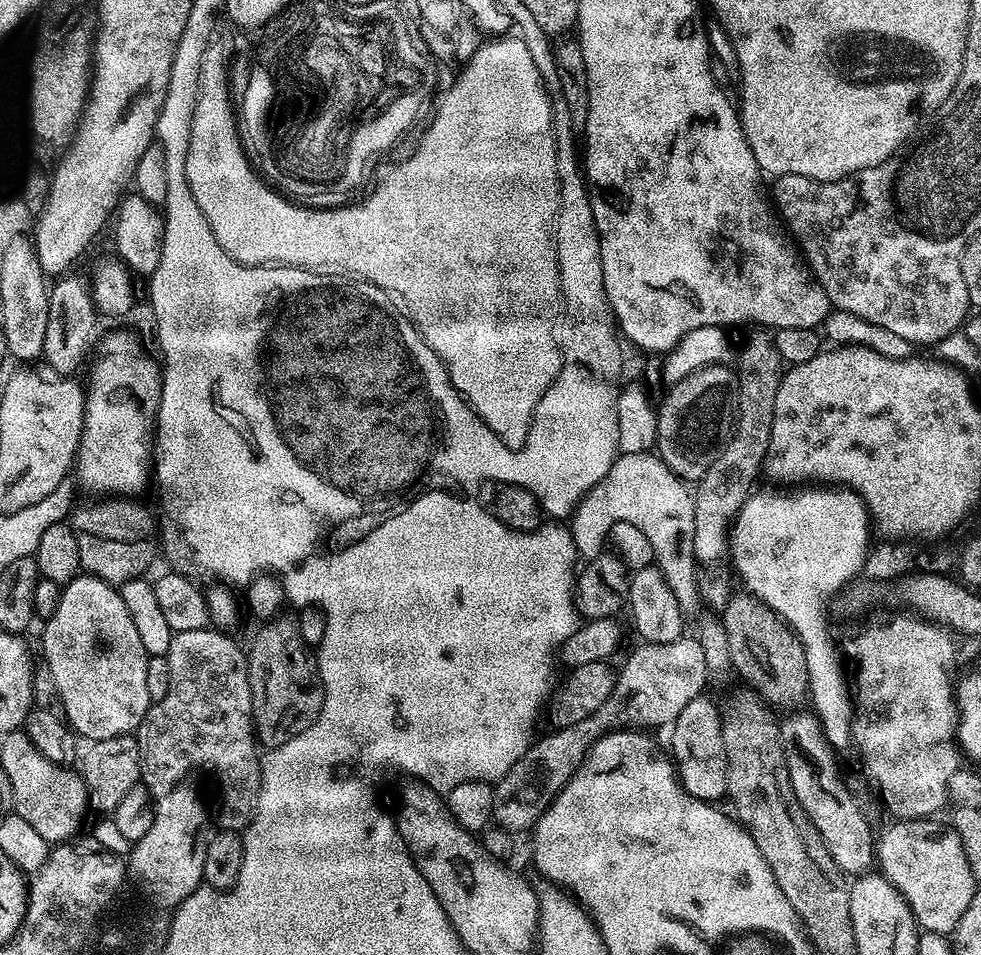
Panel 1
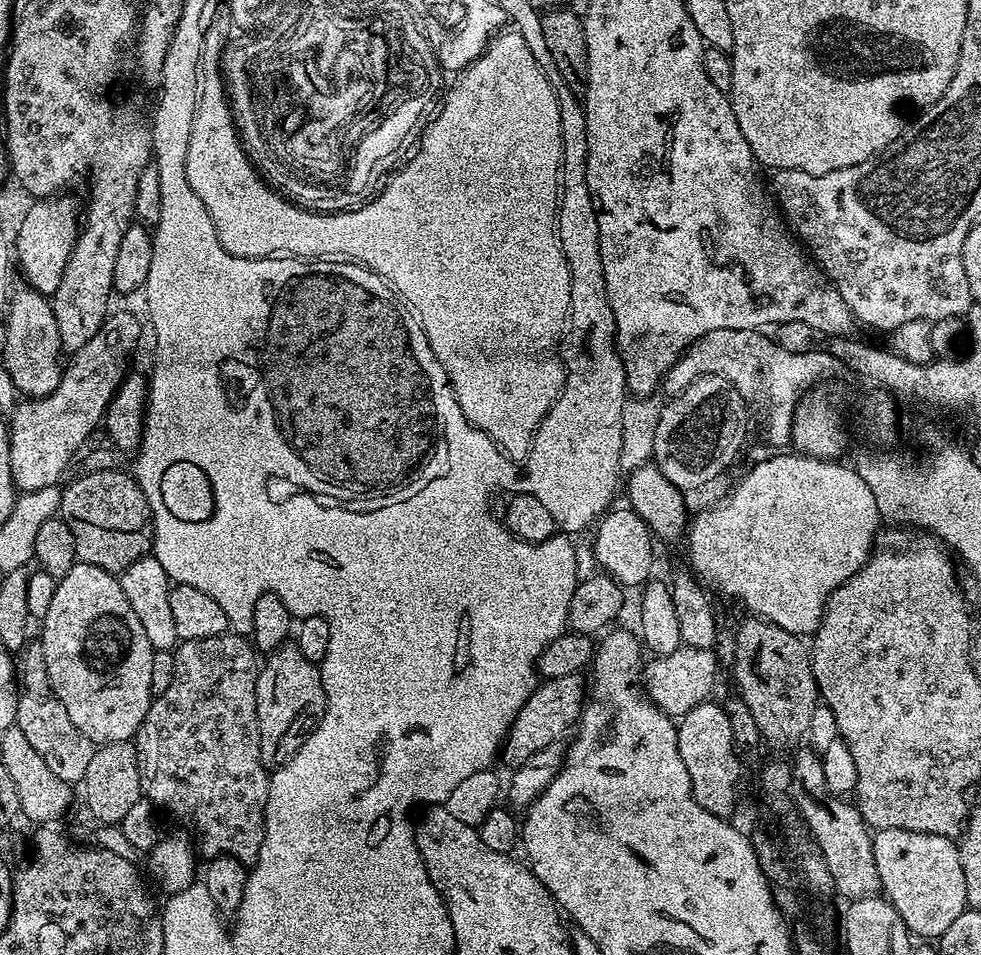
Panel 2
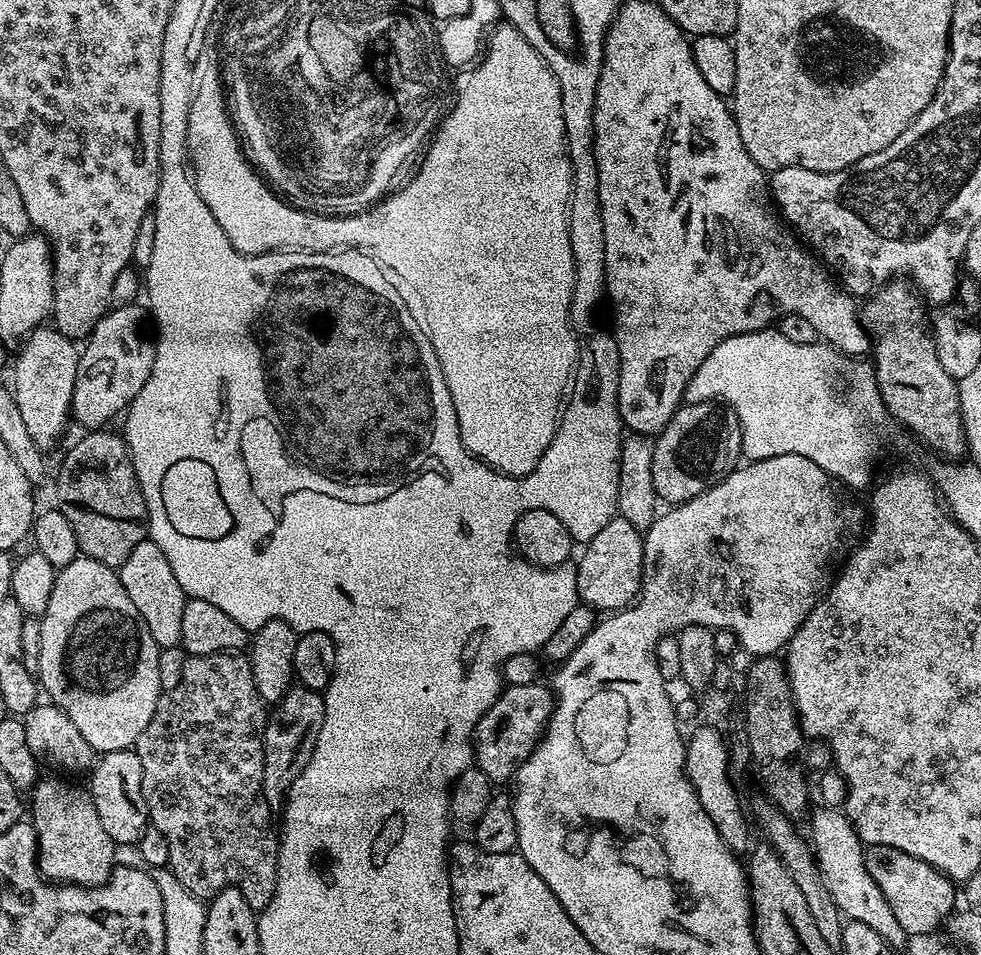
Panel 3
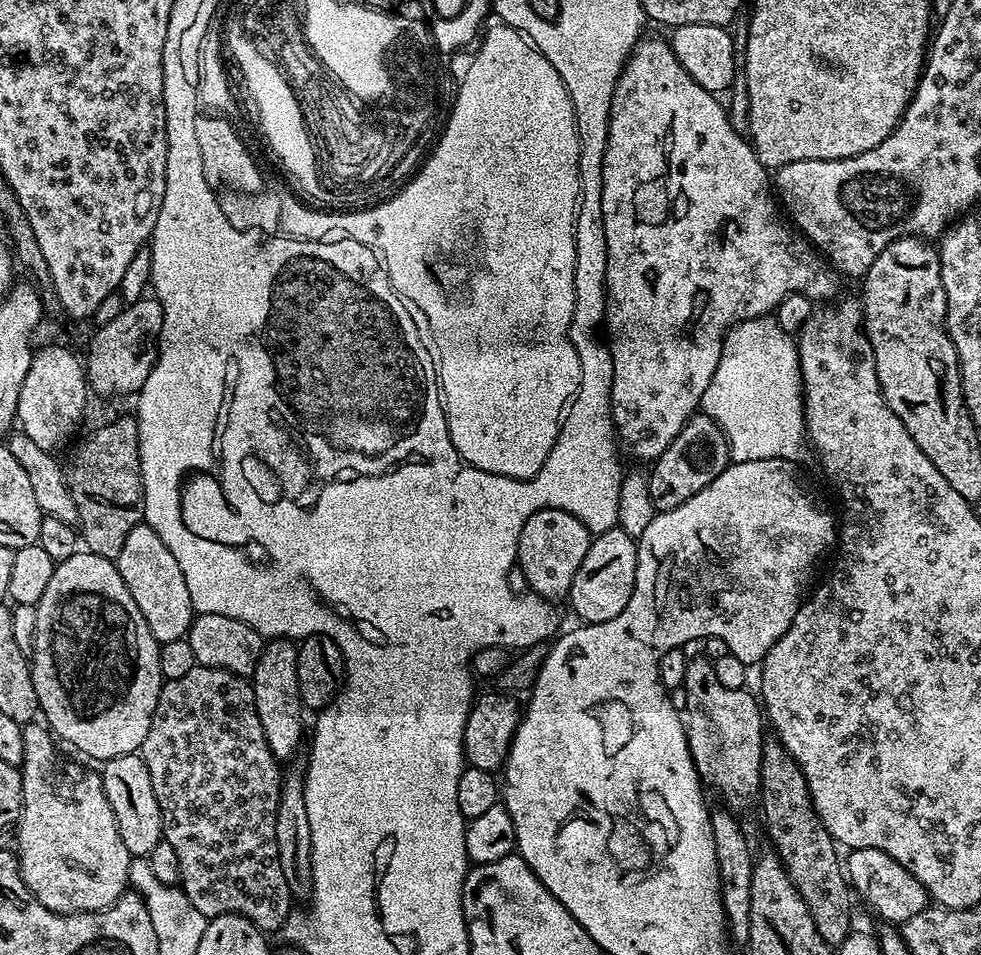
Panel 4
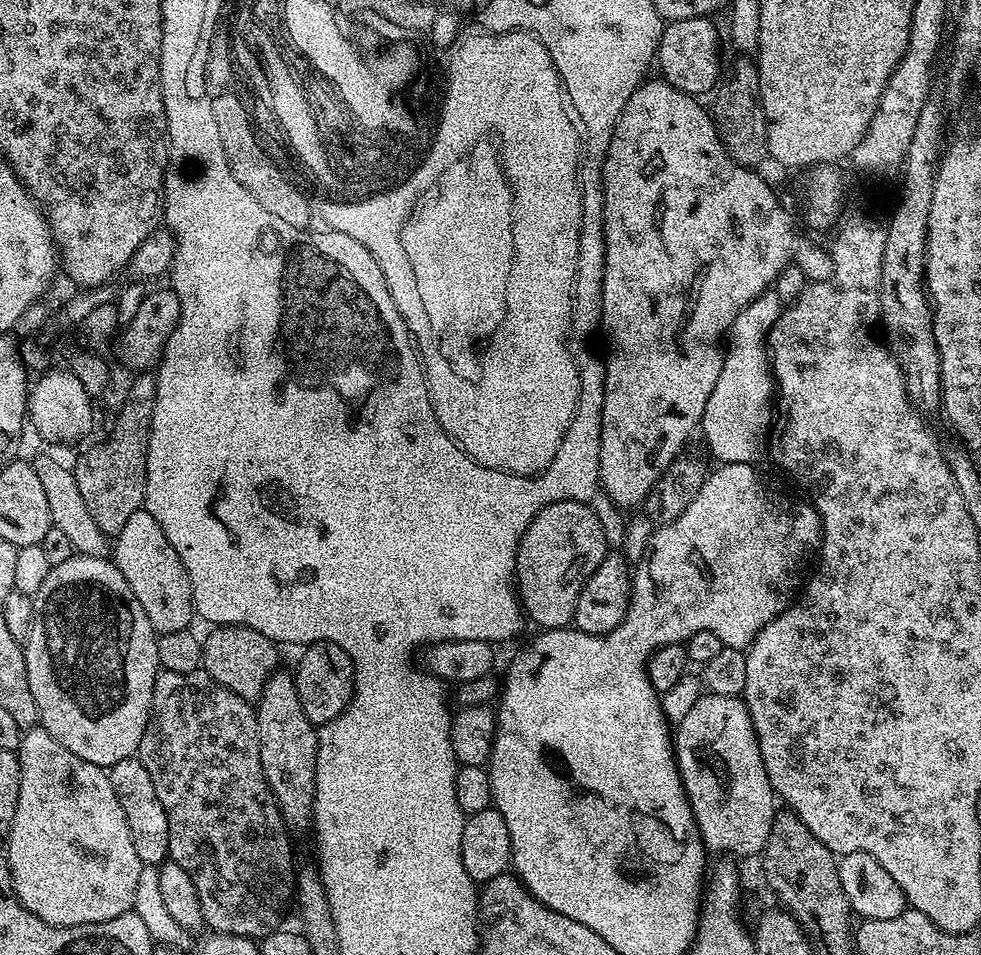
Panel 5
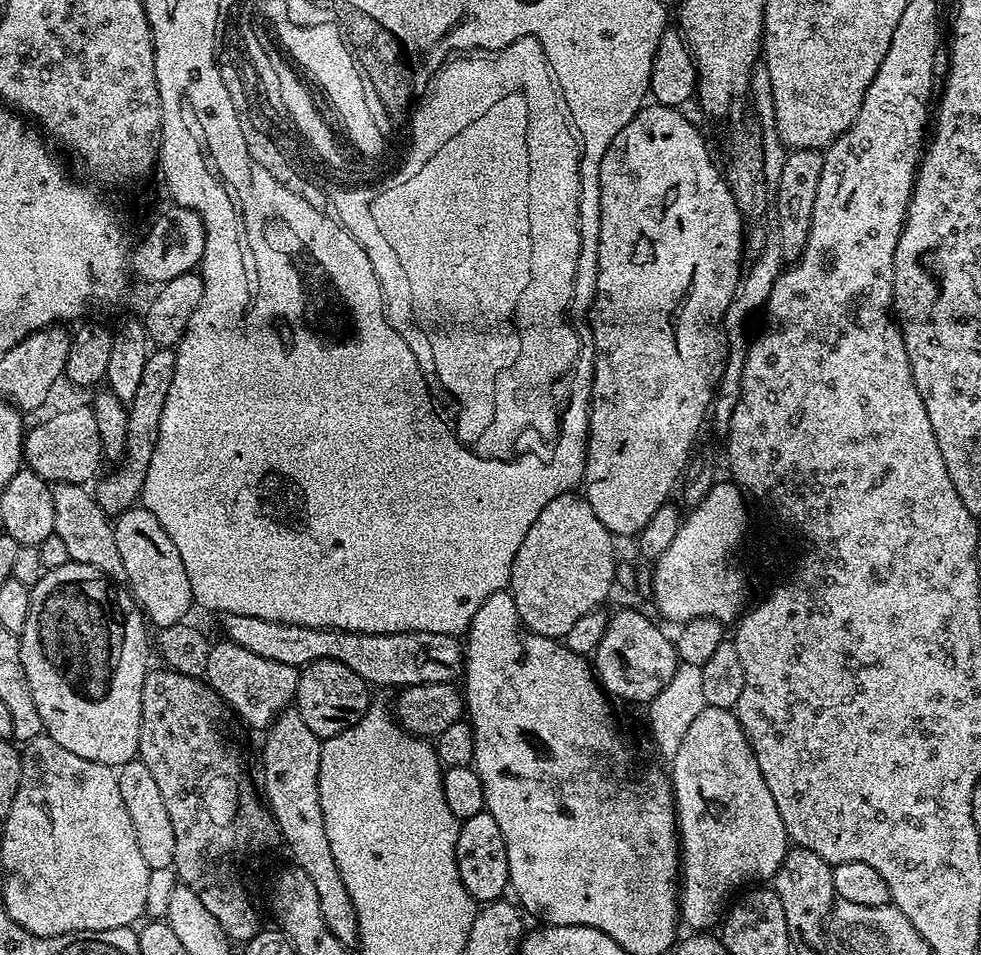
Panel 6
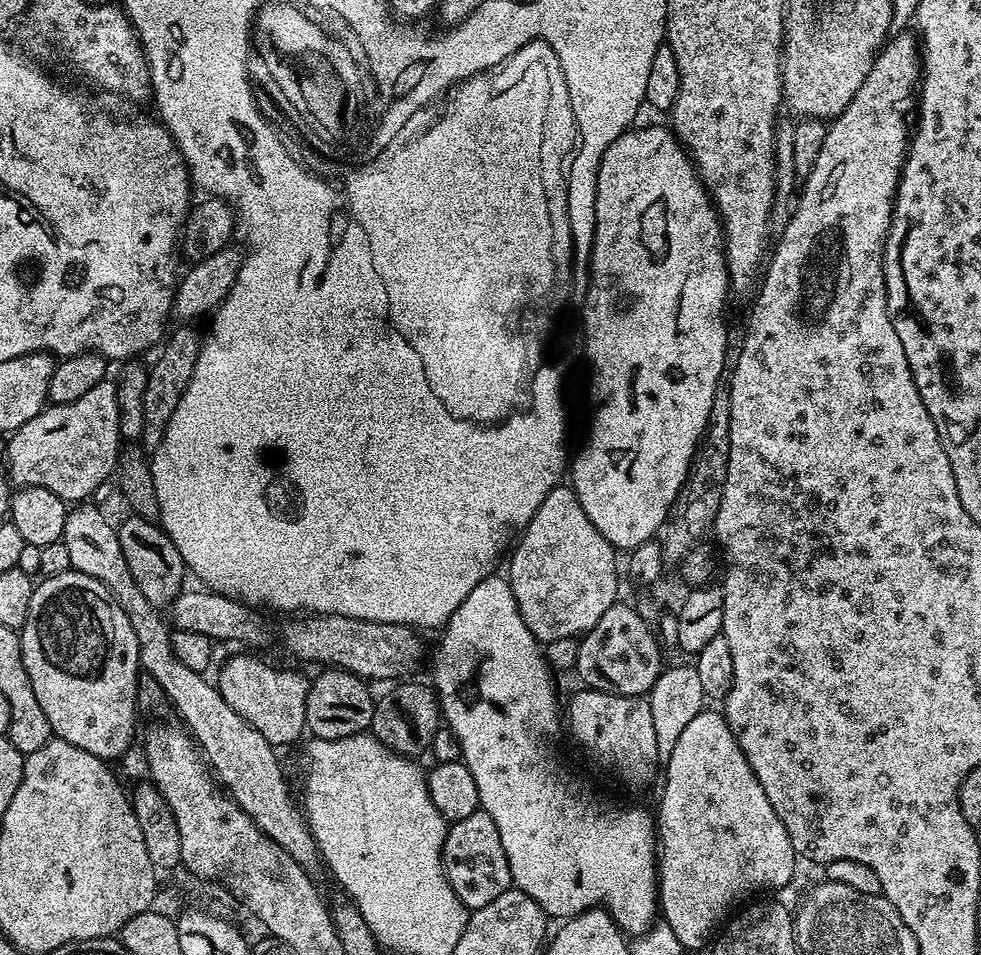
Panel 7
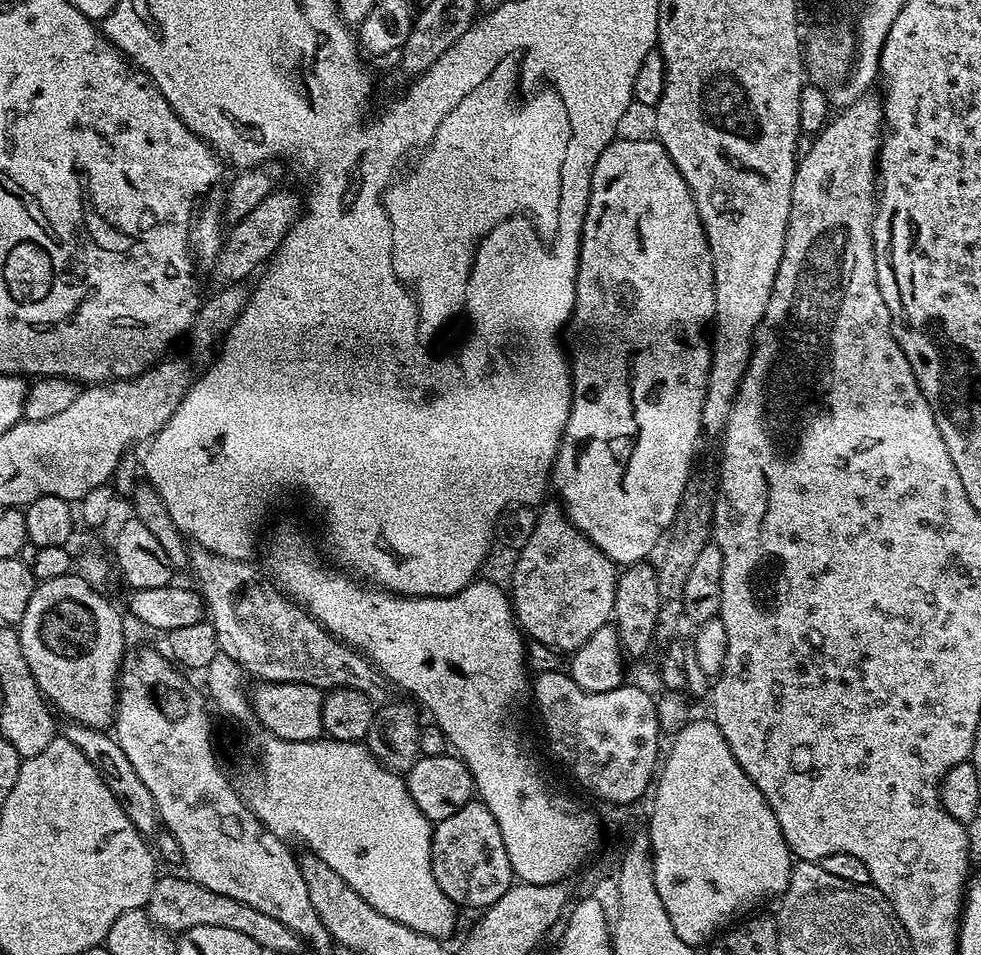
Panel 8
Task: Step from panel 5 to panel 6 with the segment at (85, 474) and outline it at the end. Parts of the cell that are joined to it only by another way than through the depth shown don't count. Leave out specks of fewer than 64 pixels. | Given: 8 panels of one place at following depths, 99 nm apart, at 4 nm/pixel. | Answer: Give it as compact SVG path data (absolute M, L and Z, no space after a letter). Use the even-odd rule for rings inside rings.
M157 347L149 351L146 366L142 373L142 382L134 394L132 403L127 405L128 425L124 459L117 463L109 476L101 475L95 481L94 495L102 510L109 514L119 514L133 507L141 499L144 479L158 442L158 430L162 422L162 406L166 406L166 394L170 394L170 382L174 382L174 362L176 354L172 348Z

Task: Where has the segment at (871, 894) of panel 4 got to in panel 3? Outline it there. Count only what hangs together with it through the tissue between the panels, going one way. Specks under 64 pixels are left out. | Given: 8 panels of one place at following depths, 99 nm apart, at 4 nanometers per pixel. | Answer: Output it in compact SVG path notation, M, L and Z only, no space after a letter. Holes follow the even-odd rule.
M882 844L865 847L864 857L870 870L870 878L874 878L874 882L878 882L878 890L886 894L886 902L890 902L894 918L898 918L902 930L906 930L910 938L930 935L940 923L941 927L953 915L957 907L957 885L934 866L914 858L914 854L906 854Z

